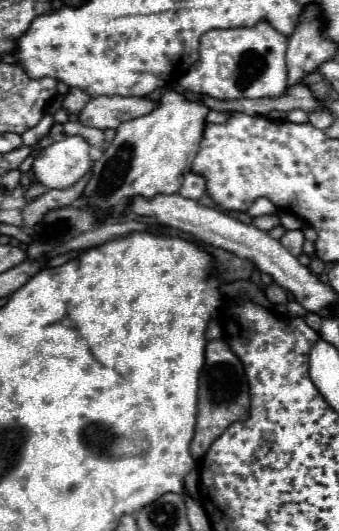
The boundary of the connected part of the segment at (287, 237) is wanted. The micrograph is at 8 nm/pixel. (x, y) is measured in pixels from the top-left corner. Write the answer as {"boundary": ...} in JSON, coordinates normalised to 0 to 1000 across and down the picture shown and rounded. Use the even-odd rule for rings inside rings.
{"boundary":[[[844,435],[838,446],[826,450],[826,458],[832,458],[855,476],[891,476],[897,443],[891,443],[891,435]]]}

